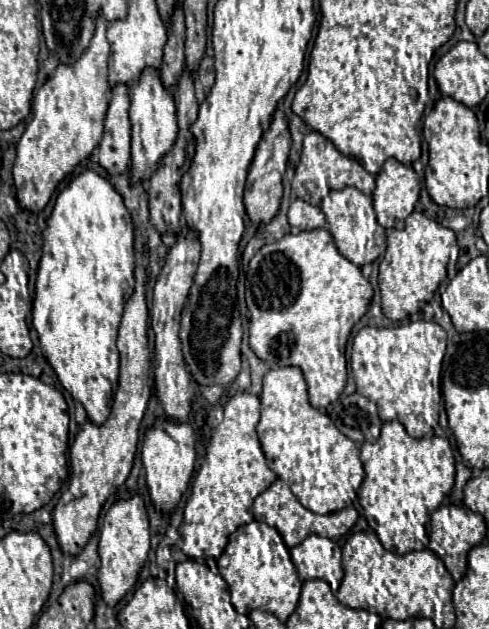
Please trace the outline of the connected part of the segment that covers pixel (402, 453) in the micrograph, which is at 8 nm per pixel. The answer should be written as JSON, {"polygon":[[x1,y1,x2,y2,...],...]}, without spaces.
{"polygon":[[399,421,383,423,375,443,363,443,361,461,365,479,357,491,367,523,383,547,403,555,429,545,429,517,439,509,455,481,455,459,447,437,415,439]]}

